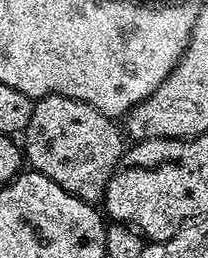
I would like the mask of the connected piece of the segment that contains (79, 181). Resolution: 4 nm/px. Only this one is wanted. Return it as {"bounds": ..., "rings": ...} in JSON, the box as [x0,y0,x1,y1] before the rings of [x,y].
{"bounds":[21,93,125,202],"rings":[[[56,93],[40,97],[35,101],[29,127],[21,134],[26,164],[34,172],[53,179],[53,183],[69,191],[69,195],[82,201],[102,202],[109,179],[120,168],[125,152],[124,134],[120,126],[118,129],[115,125],[118,124],[112,118],[84,101]]]}

